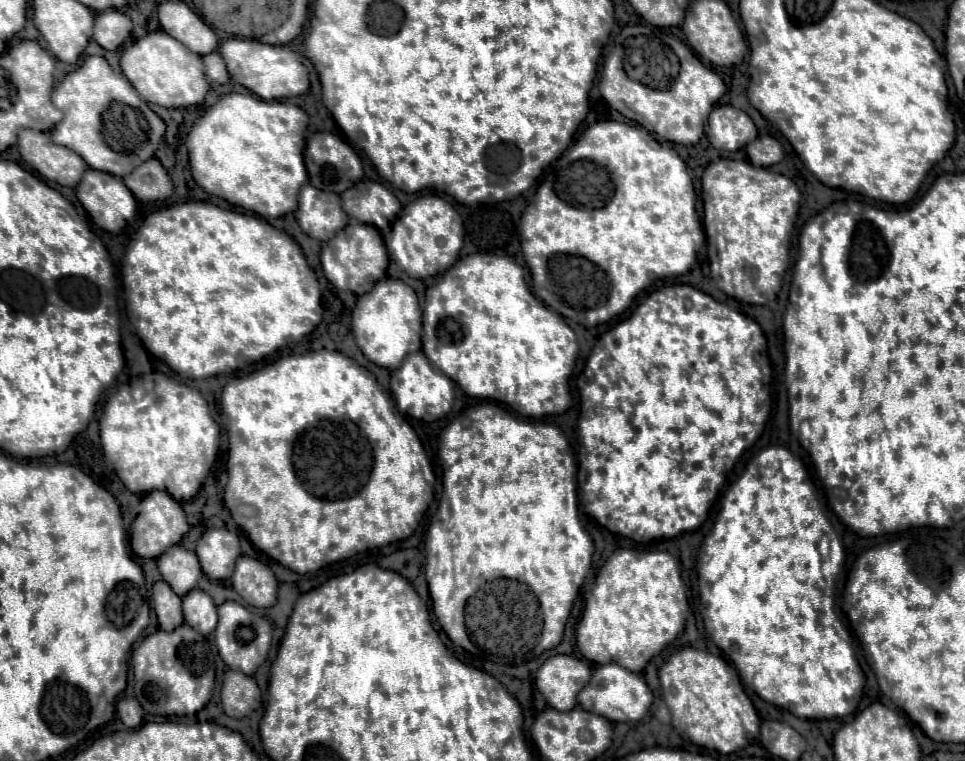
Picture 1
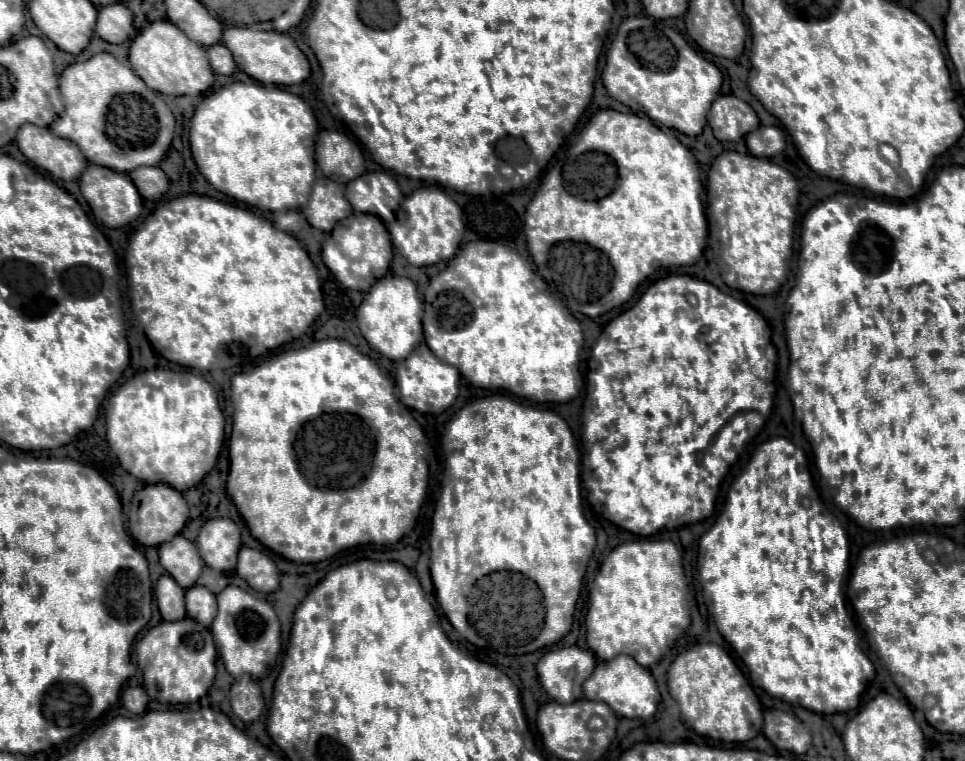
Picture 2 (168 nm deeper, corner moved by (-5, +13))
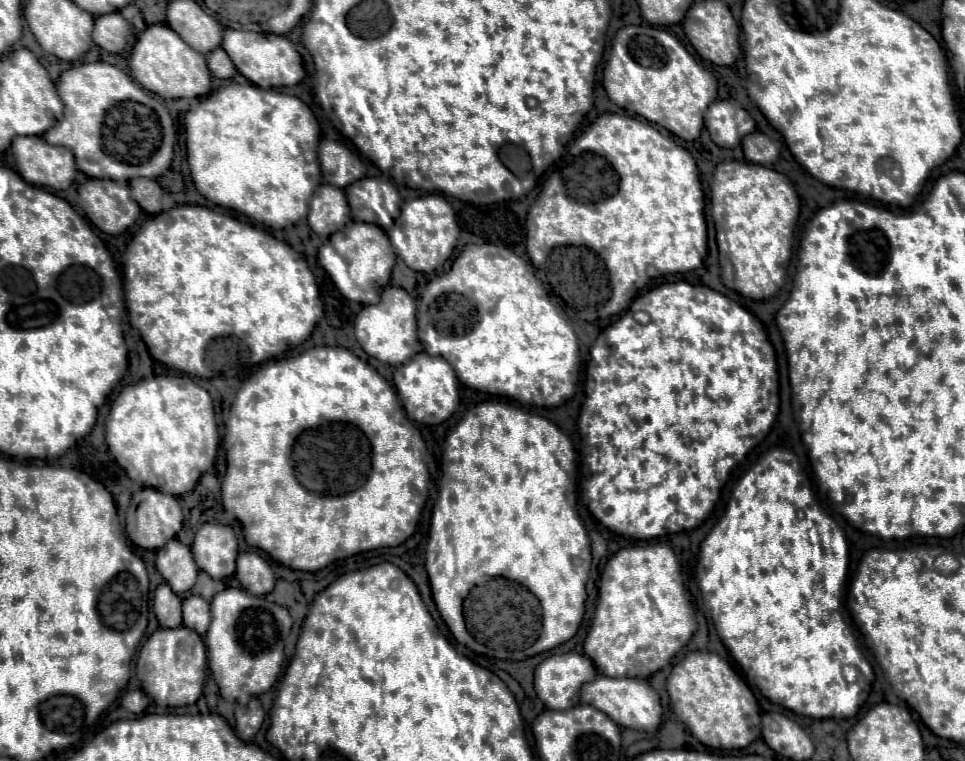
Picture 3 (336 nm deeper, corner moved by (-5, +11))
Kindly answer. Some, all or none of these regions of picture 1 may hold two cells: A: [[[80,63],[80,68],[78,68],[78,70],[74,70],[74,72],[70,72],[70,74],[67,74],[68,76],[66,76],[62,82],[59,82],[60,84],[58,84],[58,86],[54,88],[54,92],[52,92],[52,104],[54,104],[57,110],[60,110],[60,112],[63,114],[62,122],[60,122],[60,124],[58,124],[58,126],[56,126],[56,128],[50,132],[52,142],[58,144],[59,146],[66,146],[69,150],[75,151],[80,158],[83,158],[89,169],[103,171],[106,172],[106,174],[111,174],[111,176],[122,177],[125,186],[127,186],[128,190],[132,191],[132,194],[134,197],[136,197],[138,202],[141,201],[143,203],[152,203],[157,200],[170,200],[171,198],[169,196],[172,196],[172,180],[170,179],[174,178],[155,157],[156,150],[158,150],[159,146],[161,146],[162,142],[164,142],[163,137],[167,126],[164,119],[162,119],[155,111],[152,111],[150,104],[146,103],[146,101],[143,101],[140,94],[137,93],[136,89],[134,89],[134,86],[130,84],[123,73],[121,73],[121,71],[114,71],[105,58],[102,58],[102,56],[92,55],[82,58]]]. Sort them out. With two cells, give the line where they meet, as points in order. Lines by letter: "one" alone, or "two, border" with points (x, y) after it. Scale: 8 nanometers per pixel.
A: two, border (154, 157), (141, 162), (130, 173), (122, 177)

